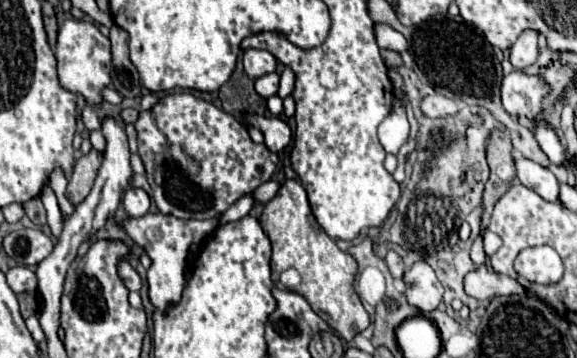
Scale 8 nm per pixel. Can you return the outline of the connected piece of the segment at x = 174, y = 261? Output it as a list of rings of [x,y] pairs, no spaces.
[[[147,213],[143,217],[137,219],[127,219],[123,223],[125,231],[133,237],[133,241],[137,245],[143,245],[147,255],[151,257],[151,267],[147,271],[147,283],[149,283],[149,299],[153,303],[153,307],[159,313],[167,313],[169,307],[177,305],[185,287],[185,277],[183,277],[183,269],[185,269],[185,257],[189,251],[191,243],[201,241],[209,231],[215,231],[215,227],[219,227],[219,217],[215,219],[205,219],[205,221],[183,221],[177,219],[173,215],[161,215],[161,213]]]

